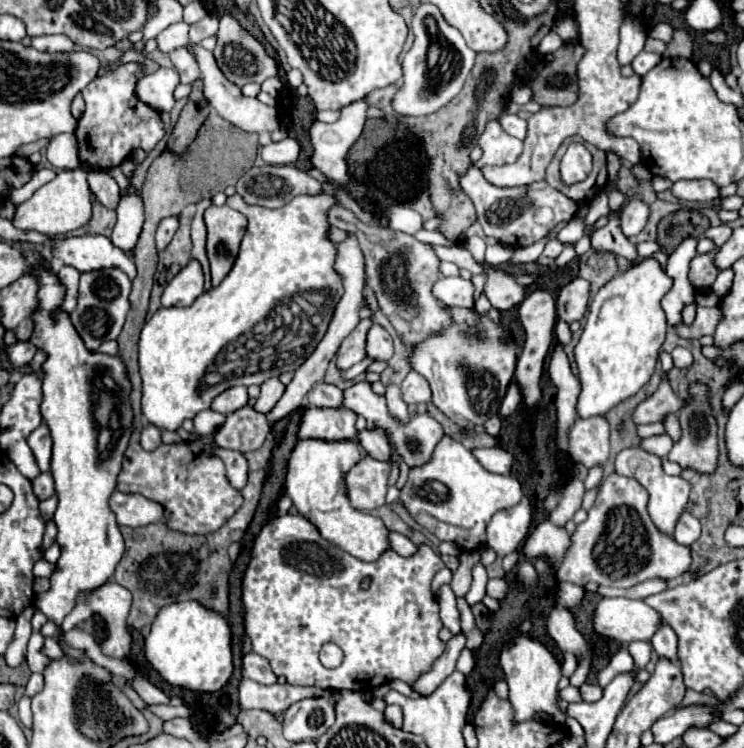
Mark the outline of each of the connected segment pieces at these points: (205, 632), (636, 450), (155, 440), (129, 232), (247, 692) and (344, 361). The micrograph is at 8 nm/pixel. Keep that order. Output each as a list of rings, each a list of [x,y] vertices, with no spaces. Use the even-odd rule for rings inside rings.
[[[182,601],[162,607],[158,611],[152,631],[144,641],[146,661],[164,681],[174,687],[192,691],[218,691],[232,677],[232,631],[222,613],[204,607],[198,601]]]
[[[632,447],[632,449],[624,449],[616,455],[616,473],[624,475],[624,477],[632,477],[636,479],[648,493],[650,493],[650,503],[648,503],[648,511],[650,517],[654,519],[654,523],[658,525],[660,531],[672,535],[674,525],[680,517],[680,513],[686,509],[686,501],[688,501],[688,493],[690,493],[690,483],[682,477],[670,477],[660,469],[660,457],[650,455],[646,451],[642,451],[640,447]]]
[[[146,425],[146,427],[142,429],[142,433],[140,433],[140,443],[142,443],[142,447],[144,447],[146,451],[156,449],[156,447],[162,443],[162,441],[160,441],[160,431],[158,431],[158,427]]]
[[[130,187],[128,197],[120,199],[116,213],[118,213],[118,223],[112,231],[110,241],[130,257],[130,251],[134,251],[134,243],[138,243],[144,219],[144,205],[140,195],[136,195],[134,187]]]
[[[242,679],[240,683],[240,707],[242,709],[262,709],[276,717],[282,723],[288,707],[304,697],[316,695],[318,689],[296,687],[288,683],[274,683],[274,685],[260,685],[250,679]]]
[[[362,319],[358,323],[358,327],[342,341],[338,355],[336,355],[336,363],[338,363],[340,371],[350,369],[354,363],[358,363],[366,357],[366,333],[368,333],[370,325],[372,325],[370,319]]]

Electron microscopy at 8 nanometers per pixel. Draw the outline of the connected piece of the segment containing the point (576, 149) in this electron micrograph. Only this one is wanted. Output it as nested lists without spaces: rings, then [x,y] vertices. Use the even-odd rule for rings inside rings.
[[[572,143],[562,157],[560,163],[560,173],[566,183],[578,183],[584,181],[590,173],[592,167],[592,155],[582,143]]]

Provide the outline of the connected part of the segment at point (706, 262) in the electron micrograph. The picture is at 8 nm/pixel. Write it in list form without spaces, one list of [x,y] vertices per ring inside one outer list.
[[[712,249],[710,253],[702,253],[702,255],[696,255],[690,263],[690,283],[696,291],[700,289],[710,289],[712,283],[716,281],[718,277],[718,267],[714,267],[714,255],[718,253],[718,249]]]

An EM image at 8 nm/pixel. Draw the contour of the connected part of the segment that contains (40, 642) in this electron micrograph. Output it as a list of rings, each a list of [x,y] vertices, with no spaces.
[[[32,633],[30,641],[28,641],[28,653],[26,653],[26,661],[30,665],[32,671],[38,671],[42,673],[48,665],[50,665],[50,657],[46,657],[42,653],[42,647],[44,647],[44,637],[40,633]]]

